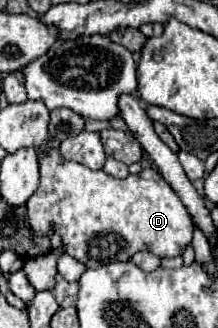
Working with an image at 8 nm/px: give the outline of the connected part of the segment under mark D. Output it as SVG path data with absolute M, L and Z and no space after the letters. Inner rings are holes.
M49 148L47 154L39 158L39 172L41 184L27 202L29 226L37 236L53 236L57 232L61 236L65 254L73 256L87 268L105 266L109 262L127 262L141 250L149 250L159 258L179 256L191 242L193 220L189 218L189 212L185 210L181 198L177 198L175 190L153 168L147 168L137 176L129 174L127 178L119 180L103 170L89 170L87 166L65 160L57 148Z

